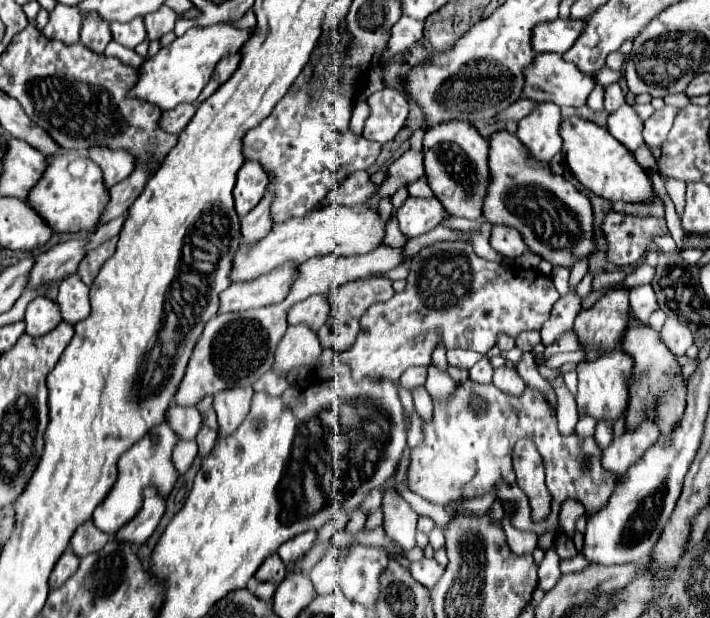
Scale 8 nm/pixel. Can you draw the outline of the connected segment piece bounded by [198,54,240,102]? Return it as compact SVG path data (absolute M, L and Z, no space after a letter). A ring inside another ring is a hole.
M232 54L232 56L224 58L222 62L218 62L216 70L212 74L212 80L208 82L206 90L202 90L202 98L198 98L198 102L204 102L206 98L210 98L210 94L214 94L218 90L218 86L222 86L234 74L234 70L238 68L238 62L240 62L240 54Z

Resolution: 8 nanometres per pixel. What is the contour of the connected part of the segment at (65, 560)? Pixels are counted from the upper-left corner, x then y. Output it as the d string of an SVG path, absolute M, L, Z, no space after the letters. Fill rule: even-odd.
M68 548L62 558L56 562L52 576L50 576L50 586L56 590L58 586L62 586L62 582L66 582L66 578L70 578L70 574L74 574L74 570L78 570L78 562L80 558Z

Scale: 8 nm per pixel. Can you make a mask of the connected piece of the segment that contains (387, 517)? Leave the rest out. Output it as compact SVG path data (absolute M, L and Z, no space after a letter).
M386 490L384 496L384 526L392 540L404 546L404 550L412 550L416 546L416 520L418 514L412 506L402 500L394 490Z

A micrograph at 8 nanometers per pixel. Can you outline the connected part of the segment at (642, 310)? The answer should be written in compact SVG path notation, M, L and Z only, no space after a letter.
M650 284L634 286L630 290L630 306L632 306L634 320L638 320L640 324L648 324L650 314L658 310L658 302L656 302L652 286Z

